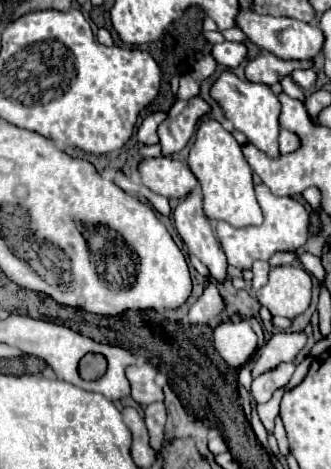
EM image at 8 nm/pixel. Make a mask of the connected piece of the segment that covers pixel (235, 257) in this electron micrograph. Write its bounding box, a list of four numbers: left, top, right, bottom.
[217,184,311,270]

